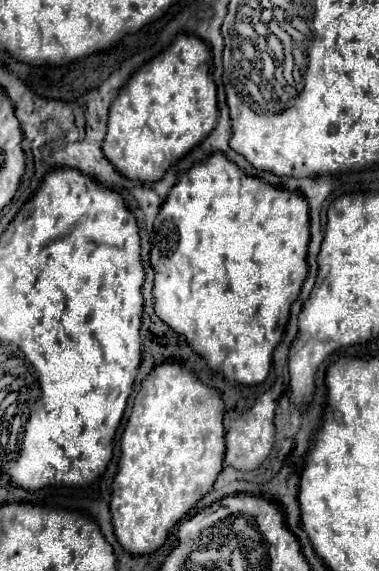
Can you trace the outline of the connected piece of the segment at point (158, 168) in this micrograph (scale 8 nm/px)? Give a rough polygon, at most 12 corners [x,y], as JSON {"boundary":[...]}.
{"boundary":[[178,35],[110,107],[102,151],[156,183],[216,127],[210,49]]}

